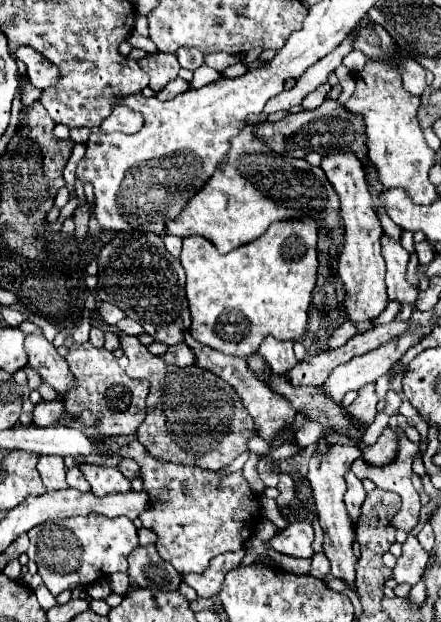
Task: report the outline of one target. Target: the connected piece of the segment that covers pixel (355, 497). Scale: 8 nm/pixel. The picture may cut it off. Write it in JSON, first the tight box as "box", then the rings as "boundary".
{"box":[344,472,366,524],"boundary":[[[348,472],[348,474],[344,476],[344,480],[346,480],[346,486],[348,486],[346,496],[344,496],[344,502],[346,502],[346,508],[348,508],[350,516],[352,516],[352,522],[356,524],[356,520],[358,520],[358,516],[360,516],[360,506],[362,506],[364,498],[366,498],[366,492],[364,492],[364,488],[362,488],[360,478],[356,478],[354,472]]]}

